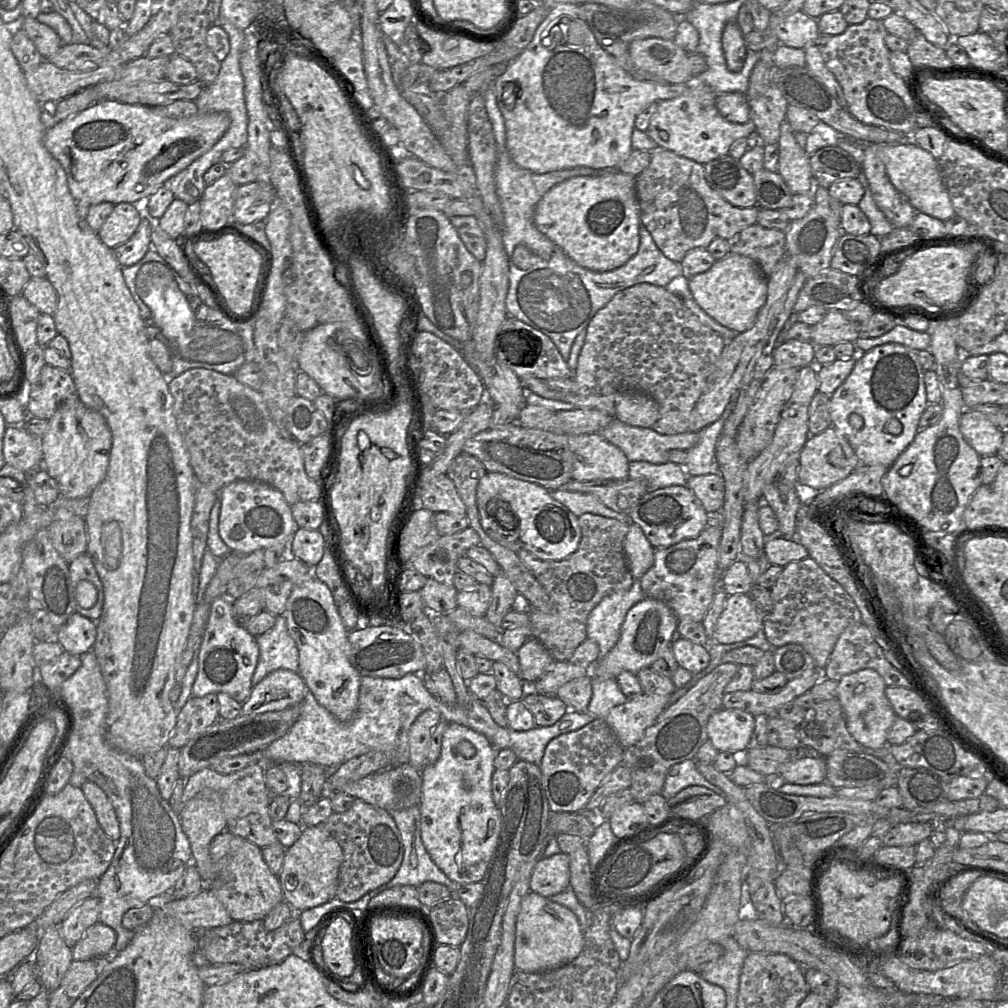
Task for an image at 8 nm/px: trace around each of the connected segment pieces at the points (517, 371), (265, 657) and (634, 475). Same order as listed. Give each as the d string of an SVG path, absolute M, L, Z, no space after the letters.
M511 316L504 319L497 331L495 357L501 365L505 365L519 378L573 378L572 371L552 340L541 331Z
M276 616L275 625L256 637L259 659L252 676L252 686L278 669L299 672L299 652L295 641L288 633L286 619Z
M645 461L629 462L630 479L646 483L647 492L673 485L687 485L688 475L683 466L673 462L652 464Z

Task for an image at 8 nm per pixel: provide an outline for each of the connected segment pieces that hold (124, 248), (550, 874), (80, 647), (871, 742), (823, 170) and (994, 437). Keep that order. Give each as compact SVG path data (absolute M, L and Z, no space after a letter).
M143 217L136 233L126 243L113 249L114 255L123 267L138 263L152 247L153 220Z
M563 852L552 855L550 857L541 858L535 865L531 879L530 890L543 897L551 897L558 894L567 888L570 888L570 858L569 855Z
M74 612L57 629L56 640L60 643L64 651L82 656L93 649L96 636L96 621Z
M873 669L846 674L838 681L836 699L843 709L847 730L864 747L879 749L887 745L887 733L896 714L886 697L886 687L881 675Z
M836 145L826 146L809 155L815 185L828 188L841 179L857 178L861 166L845 150Z
M965 409L959 427L964 439L981 457L997 454L1004 434L983 413Z

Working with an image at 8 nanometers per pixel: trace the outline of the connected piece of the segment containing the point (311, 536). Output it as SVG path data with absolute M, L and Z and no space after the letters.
M298 528L288 544L288 550L295 558L315 567L323 557L325 538L320 530Z

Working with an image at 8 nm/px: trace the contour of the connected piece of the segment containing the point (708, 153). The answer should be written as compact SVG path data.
M688 85L690 93L674 99L657 102L655 113L645 131L657 147L699 164L729 154L732 143L755 131L751 121L738 124L725 120L715 106L717 94L707 85Z

